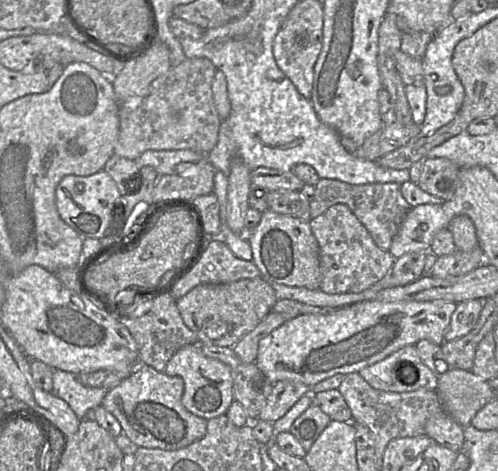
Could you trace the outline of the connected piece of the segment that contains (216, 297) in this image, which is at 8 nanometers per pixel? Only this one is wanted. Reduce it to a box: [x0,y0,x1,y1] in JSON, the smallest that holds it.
[176,278,276,347]

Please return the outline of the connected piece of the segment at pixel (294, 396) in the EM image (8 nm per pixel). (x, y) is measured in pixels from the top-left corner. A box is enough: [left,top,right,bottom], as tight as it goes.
[257,380,310,423]

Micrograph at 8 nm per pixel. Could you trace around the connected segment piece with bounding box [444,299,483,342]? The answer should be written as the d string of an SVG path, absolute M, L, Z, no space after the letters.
M471 299L457 303L444 332L445 342L458 339L471 331L482 310L482 301L482 299Z

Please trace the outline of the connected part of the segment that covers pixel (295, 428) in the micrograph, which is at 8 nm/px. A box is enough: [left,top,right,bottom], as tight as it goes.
[289,401,332,452]

